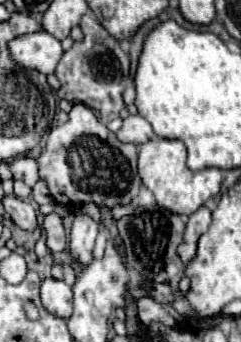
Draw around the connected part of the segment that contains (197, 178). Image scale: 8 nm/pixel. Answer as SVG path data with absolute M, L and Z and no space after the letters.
M151 139L139 147L139 177L149 187L161 207L179 215L195 213L209 197L221 189L223 171L217 167L191 171L187 167L187 147L177 139Z

